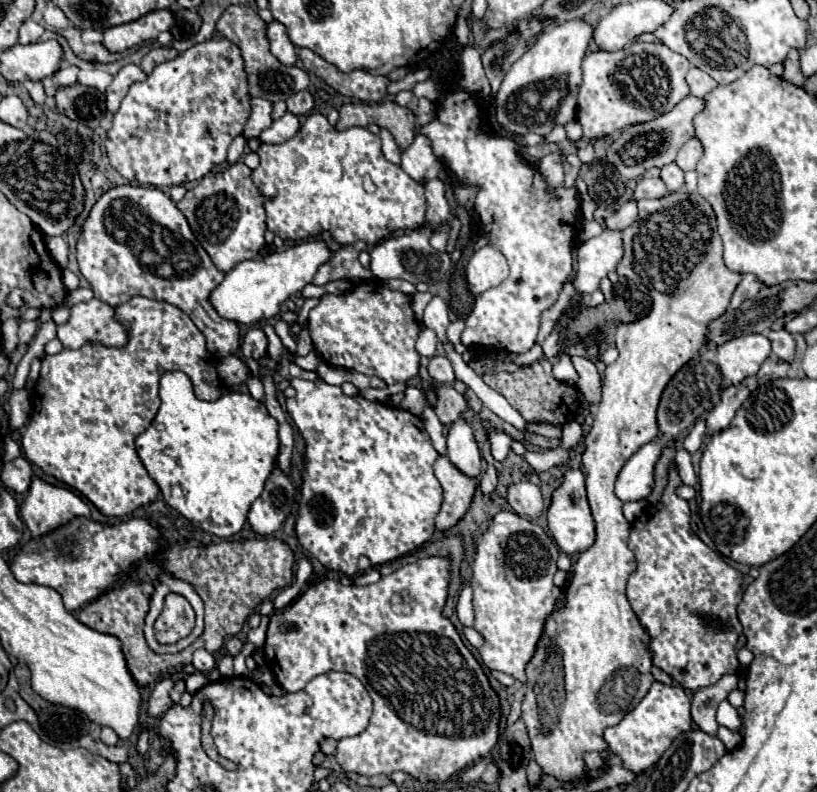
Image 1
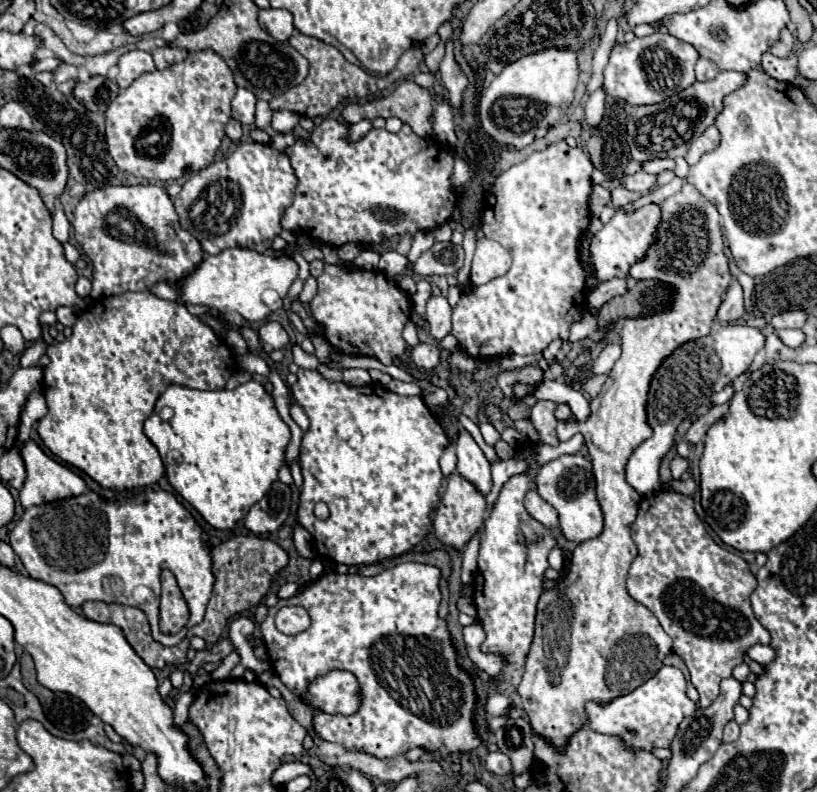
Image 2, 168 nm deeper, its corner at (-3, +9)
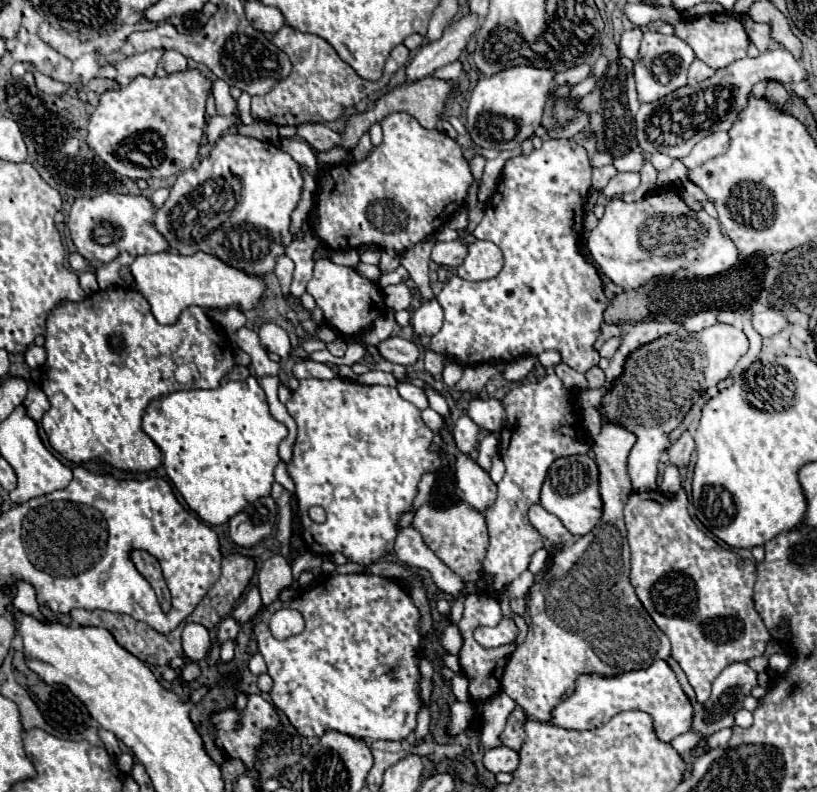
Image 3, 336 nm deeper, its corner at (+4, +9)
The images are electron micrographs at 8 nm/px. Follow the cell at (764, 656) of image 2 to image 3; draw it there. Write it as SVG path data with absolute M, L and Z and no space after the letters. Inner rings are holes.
M773 654L773 656L769 658L769 668L771 668L773 672L777 672L777 674L785 674L791 664L793 664L793 660L791 660L789 654Z

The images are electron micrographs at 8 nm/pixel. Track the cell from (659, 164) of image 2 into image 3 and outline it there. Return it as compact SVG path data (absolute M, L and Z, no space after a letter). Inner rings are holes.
M635 150L635 152L629 152L629 154L621 156L621 158L615 158L613 166L619 172L639 172L641 166L643 166L643 162L645 162L645 156Z

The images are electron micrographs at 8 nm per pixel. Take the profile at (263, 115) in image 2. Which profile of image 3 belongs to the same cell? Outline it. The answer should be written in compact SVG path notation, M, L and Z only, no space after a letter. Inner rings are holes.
M211 116L207 120L207 128L205 128L207 142L215 144L219 140L219 136L223 136L227 132L227 128L235 126L235 124L239 124L237 116Z

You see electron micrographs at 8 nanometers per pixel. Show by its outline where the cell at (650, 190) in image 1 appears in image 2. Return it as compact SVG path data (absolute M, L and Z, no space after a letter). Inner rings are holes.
M636 172L632 176L626 176L626 180L624 180L624 186L630 192L640 192L640 194L648 194L654 184L656 184L656 176L648 174L648 172Z

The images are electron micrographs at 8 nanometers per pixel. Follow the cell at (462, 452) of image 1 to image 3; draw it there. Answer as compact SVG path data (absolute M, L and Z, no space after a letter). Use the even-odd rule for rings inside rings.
M459 454L457 456L457 486L463 492L463 500L473 506L477 512L485 514L489 506L493 506L497 498L497 486L489 478L489 474L475 464L469 456Z

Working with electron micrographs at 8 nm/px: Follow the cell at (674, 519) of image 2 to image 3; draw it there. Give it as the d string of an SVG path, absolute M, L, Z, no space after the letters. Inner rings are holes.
M653 490L653 492L633 492L629 496L627 504L625 504L625 524L627 524L627 540L629 540L629 546L631 546L631 584L635 586L637 596L643 602L645 610L649 612L649 616L655 620L655 624L671 640L671 648L673 648L671 656L683 668L683 672L689 678L689 684L693 686L693 690L697 694L697 700L703 704L703 702L709 700L709 696L711 696L711 684L713 684L713 680L719 676L719 672L723 668L727 668L733 662L743 662L743 660L751 660L755 656L761 656L763 650L765 650L765 644L771 640L769 630L765 628L761 616L757 614L757 610L753 606L753 584L757 580L757 562L747 560L747 558L743 558L743 556L727 550L727 548L719 546L713 538L709 538L705 532L701 532L697 528L697 524L693 522L693 518L689 516L689 512L687 512L687 494L685 494L685 490L679 490L675 496L665 496L665 494L657 492L657 490Z

